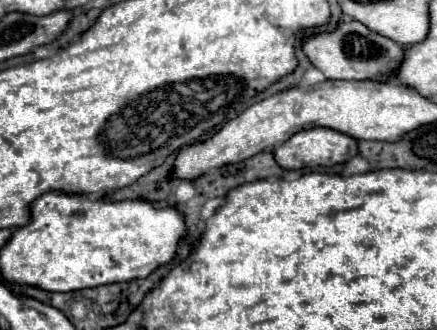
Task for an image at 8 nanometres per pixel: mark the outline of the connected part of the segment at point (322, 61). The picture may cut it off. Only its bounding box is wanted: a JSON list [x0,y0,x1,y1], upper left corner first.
[302,20,402,80]

